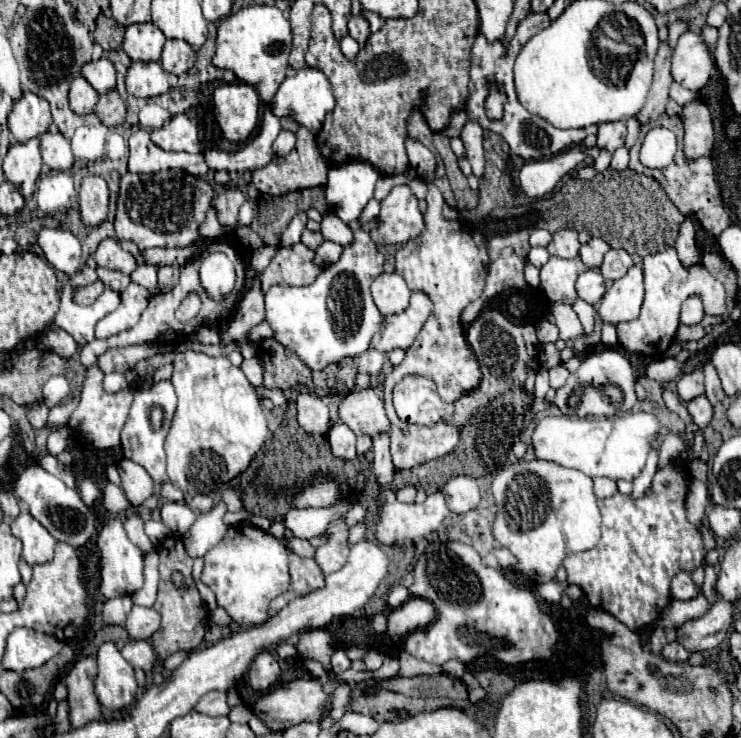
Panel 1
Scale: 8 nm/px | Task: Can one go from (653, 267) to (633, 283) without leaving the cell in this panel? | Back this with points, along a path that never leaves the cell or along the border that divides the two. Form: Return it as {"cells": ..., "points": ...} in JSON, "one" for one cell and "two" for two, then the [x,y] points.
{"cells":"two","points":[[616,326],[618,323],[623,323],[624,321],[636,320],[640,316],[642,303],[644,302],[645,297],[645,285],[644,272],[639,262]]}

